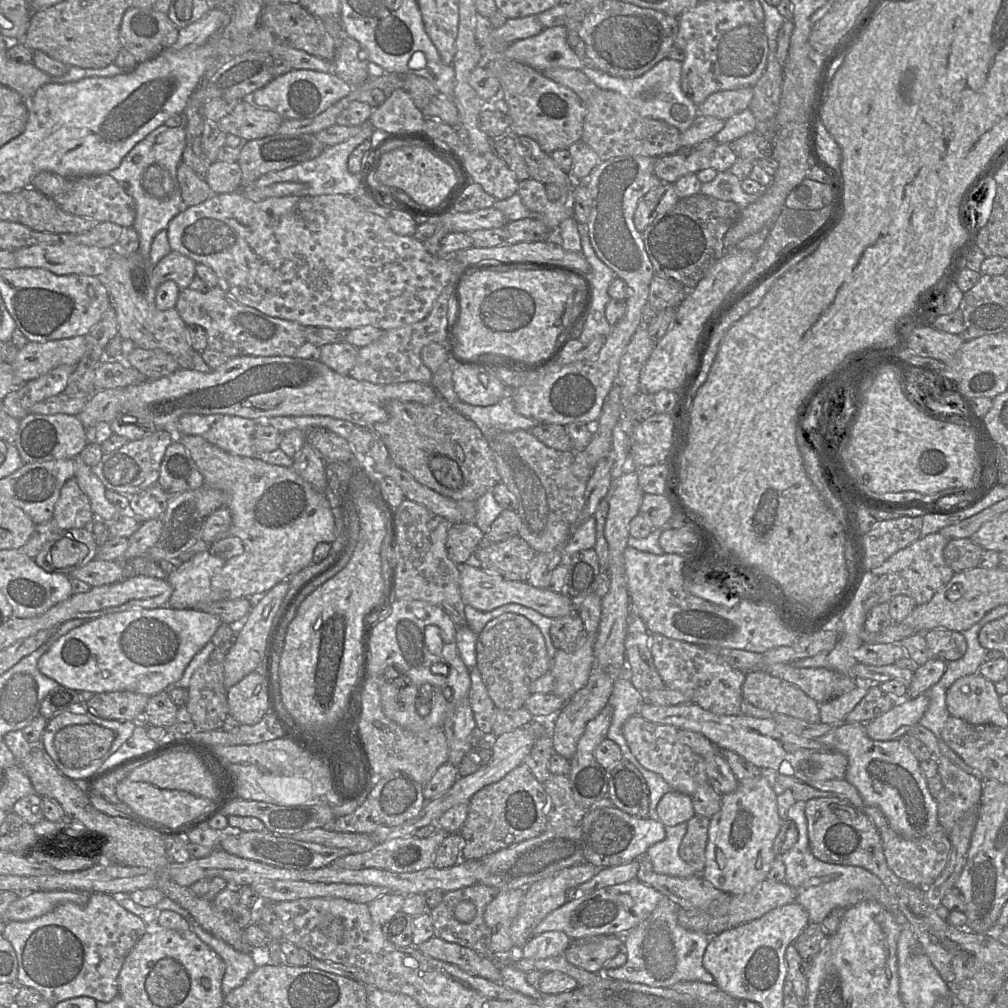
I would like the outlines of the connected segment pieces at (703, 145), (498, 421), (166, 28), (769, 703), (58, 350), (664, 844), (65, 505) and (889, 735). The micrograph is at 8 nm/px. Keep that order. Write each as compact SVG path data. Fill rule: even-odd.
M710 138L673 154L660 156L654 164L654 173L663 183L675 183L684 175L711 168L708 161L718 145L714 138Z
M510 391L494 405L474 406L459 401L456 405L451 406L460 414L472 420L487 440L500 432L530 431L541 423L535 419L527 418L515 410Z
M129 7L122 18L122 46L138 63L151 60L176 43L179 30L168 14Z
M765 671L746 673L742 685L744 700L771 712L819 723L820 705L796 685Z
M86 336L48 342L29 341L22 347L12 368L15 376L25 383L61 365L75 366L87 348Z
M687 823L665 827L664 840L650 846L646 856L656 873L686 878L697 874L695 870L679 856L680 844L687 832Z
M75 478L63 485L53 519L60 530L89 528L96 520L90 500Z
M926 693L904 698L888 712L865 724L866 734L875 741L900 739L909 728L918 724L929 705Z

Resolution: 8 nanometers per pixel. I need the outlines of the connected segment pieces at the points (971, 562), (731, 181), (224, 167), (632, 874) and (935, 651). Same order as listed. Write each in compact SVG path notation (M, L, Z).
M970 538L951 539L943 550L947 565L954 573L979 566L984 549Z
M730 170L718 172L712 181L702 183L699 193L724 201L733 201L741 210L756 201L760 196L759 194L744 192L741 187L741 180Z
M217 160L210 163L204 179L213 194L232 193L241 189L241 169L237 162Z
M638 859L627 864L598 869L593 878L567 892L567 900L571 901L607 886L622 884L636 879L639 869Z
M936 628L924 633L930 659L950 662L960 659L966 652L967 643L961 632Z

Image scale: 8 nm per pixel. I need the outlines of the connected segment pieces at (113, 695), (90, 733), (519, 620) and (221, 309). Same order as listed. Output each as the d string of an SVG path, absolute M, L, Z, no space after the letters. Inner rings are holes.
M130 691L94 693L86 706L96 717L126 722L132 721L145 710L149 697Z
M97 724L70 725L56 733L54 748L65 767L79 770L104 756L113 741L114 732Z
M504 613L489 621L477 635L476 667L496 708L516 710L524 707L531 695L530 685L550 672L551 664L539 628L519 614Z
M217 286L205 292L181 289L175 309L187 326L198 325L206 331L208 348L222 352L230 358L295 356L297 350L306 342L305 326L243 305Z

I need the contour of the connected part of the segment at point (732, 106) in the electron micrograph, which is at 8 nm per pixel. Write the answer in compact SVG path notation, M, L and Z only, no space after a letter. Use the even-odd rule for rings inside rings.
M753 86L735 90L721 90L710 94L698 107L698 114L727 120L748 108L753 97Z

